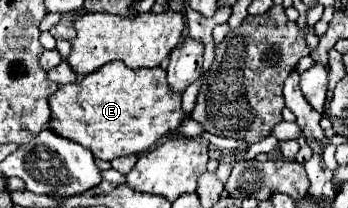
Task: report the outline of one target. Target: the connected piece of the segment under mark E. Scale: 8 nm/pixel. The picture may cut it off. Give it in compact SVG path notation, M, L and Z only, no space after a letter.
M121 61L105 63L77 83L63 85L49 101L49 127L75 143L89 147L93 155L103 161L147 153L159 139L171 135L185 119L189 119L181 109L181 95L169 87L167 71L163 67L129 69Z

